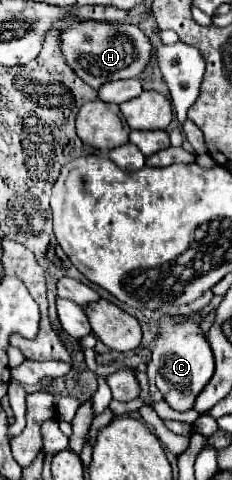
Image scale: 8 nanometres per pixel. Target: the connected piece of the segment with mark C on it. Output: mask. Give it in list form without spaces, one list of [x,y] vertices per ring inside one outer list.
[[[175,314],[163,316],[159,320],[159,336],[153,348],[153,364],[157,366],[157,388],[169,402],[169,406],[177,412],[185,412],[193,408],[195,398],[203,390],[203,386],[211,380],[215,370],[215,360],[207,336],[201,330],[201,324],[191,314]]]

